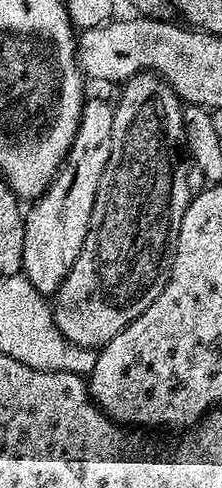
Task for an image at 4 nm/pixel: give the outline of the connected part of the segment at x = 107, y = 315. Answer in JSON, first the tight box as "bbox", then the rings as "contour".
{"bbox":[51,72,190,350],"contour":[[[140,72],[129,80],[123,81],[122,87],[118,92],[119,98],[120,101],[115,101],[112,110],[114,126],[112,127],[112,141],[110,142],[110,158],[106,158],[106,170],[102,170],[102,182],[98,182],[98,194],[94,194],[94,210],[90,210],[86,242],[82,242],[82,250],[78,254],[74,266],[68,271],[68,275],[64,277],[62,283],[60,283],[59,290],[54,293],[56,304],[53,303],[51,305],[52,317],[60,333],[70,342],[93,350],[99,350],[105,344],[108,344],[110,338],[114,338],[114,334],[118,334],[126,326],[130,326],[130,322],[134,322],[134,318],[138,318],[138,314],[142,314],[142,310],[146,310],[146,306],[150,306],[154,302],[154,298],[158,298],[158,294],[162,294],[172,269],[178,230],[182,226],[182,214],[186,214],[186,206],[190,199],[188,168],[186,167],[186,145],[184,143],[184,108],[176,91],[160,76],[151,72]]]}

